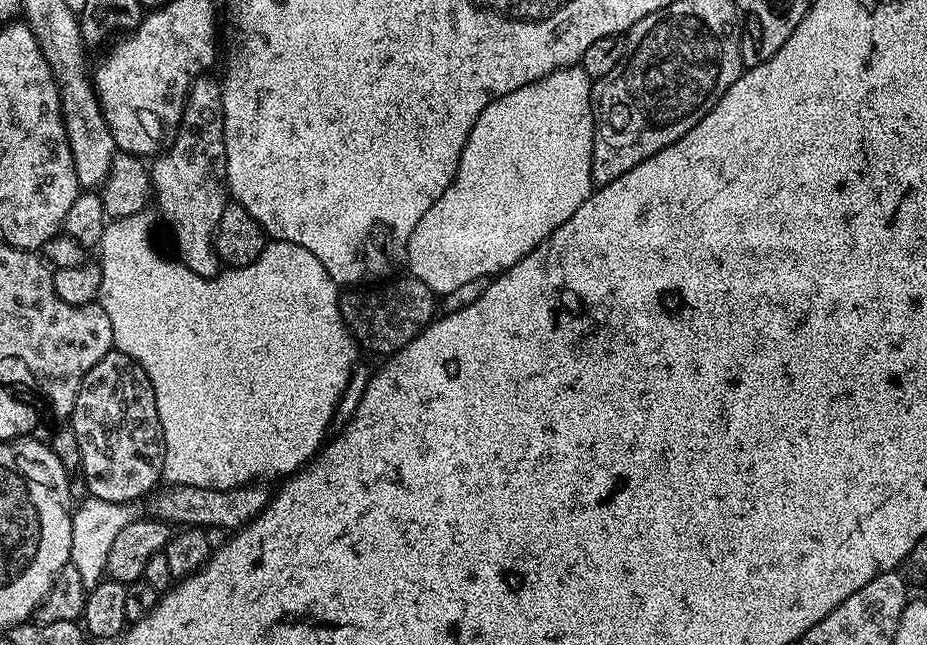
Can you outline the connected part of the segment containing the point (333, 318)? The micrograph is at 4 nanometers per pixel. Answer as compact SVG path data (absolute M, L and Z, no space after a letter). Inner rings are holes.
M143 211L133 216L121 216L113 219L111 222L105 223L104 233L98 245L98 253L100 252L98 263L100 265L100 273L102 274L102 286L100 287L98 303L103 308L106 318L110 318L110 330L112 331L112 342L115 351L125 352L127 356L137 360L142 366L142 370L146 370L146 374L154 386L156 405L158 406L158 418L162 422L162 434L164 435L163 479L165 481L168 480L167 483L172 486L181 484L182 486L198 486L199 488L241 488L243 484L263 481L265 479L263 476L287 478L299 472L305 464L309 463L315 457L316 453L320 451L322 445L325 443L326 437L329 435L329 433L327 434L328 427L333 427L334 424L336 407L340 401L340 396L346 390L346 386L350 382L352 370L358 363L358 357L356 357L358 345L353 340L352 333L344 325L344 319L340 313L341 293L338 291L338 285L330 278L330 274L326 274L322 262L318 262L318 258L314 258L314 254L310 250L306 250L301 244L286 242L285 240L272 240L265 243L262 254L258 254L258 258L254 262L250 262L250 266L246 266L245 268L228 268L217 275L209 277L199 276L198 274L194 274L194 270L190 270L186 265L181 264L179 259L171 258L172 260L167 260L166 257L160 256L159 250L152 245L152 220L148 215L147 211Z

